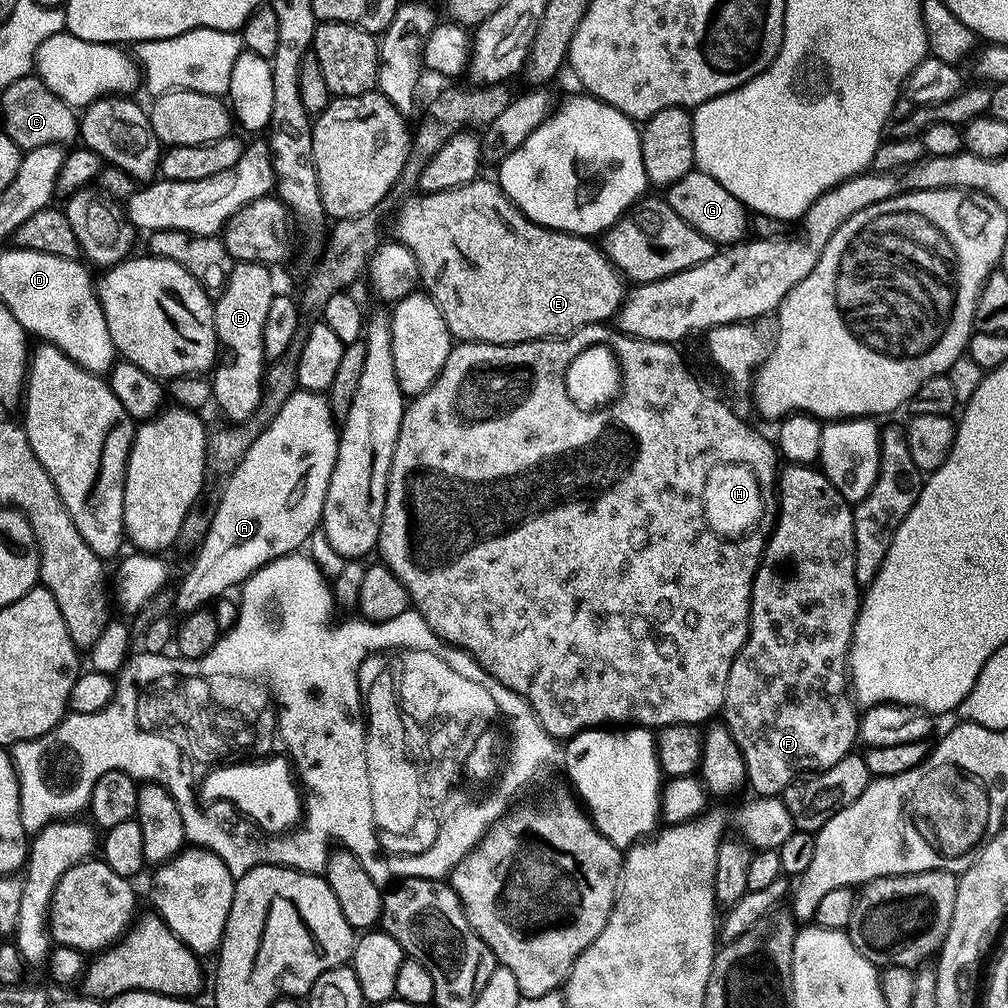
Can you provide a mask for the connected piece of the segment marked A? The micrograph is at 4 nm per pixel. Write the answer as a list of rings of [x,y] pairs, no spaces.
[[[297,390],[225,484],[214,526],[200,545],[196,565],[189,570],[180,593],[174,596],[175,615],[190,617],[201,611],[207,600],[227,597],[231,588],[239,589],[268,564],[299,553],[315,532],[317,535],[324,523],[326,494],[330,490],[330,478],[334,478],[339,449],[340,430],[327,397],[323,393]]]

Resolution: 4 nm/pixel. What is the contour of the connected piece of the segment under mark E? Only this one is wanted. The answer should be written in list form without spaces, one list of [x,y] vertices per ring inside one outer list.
[[[487,178],[475,180],[473,184],[467,184],[466,187],[458,190],[417,194],[395,213],[395,220],[395,239],[407,246],[414,254],[414,258],[420,267],[423,291],[432,297],[434,303],[438,306],[438,310],[442,310],[442,318],[446,318],[446,326],[452,337],[457,341],[465,344],[525,344],[531,340],[567,338],[584,328],[604,326],[615,321],[620,315],[621,308],[624,307],[626,299],[626,288],[624,292],[625,277],[616,271],[612,261],[604,255],[597,245],[596,248],[592,245],[595,243],[591,239],[572,236],[568,232],[552,232],[549,228],[538,226],[530,218],[526,218],[526,214],[522,214],[520,207],[505,194],[499,183],[492,181],[491,184]]]

